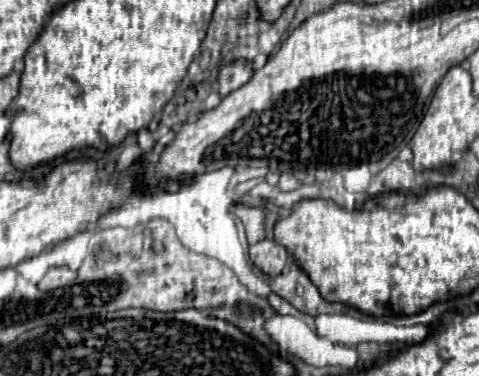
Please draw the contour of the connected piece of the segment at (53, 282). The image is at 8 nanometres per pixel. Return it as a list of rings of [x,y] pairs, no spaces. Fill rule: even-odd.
[[[60,266],[60,268],[52,268],[52,270],[48,270],[46,276],[40,280],[38,288],[40,288],[42,292],[50,292],[50,290],[64,288],[64,286],[72,284],[74,278],[76,278],[76,272],[72,272],[70,268],[64,268],[64,266]]]

